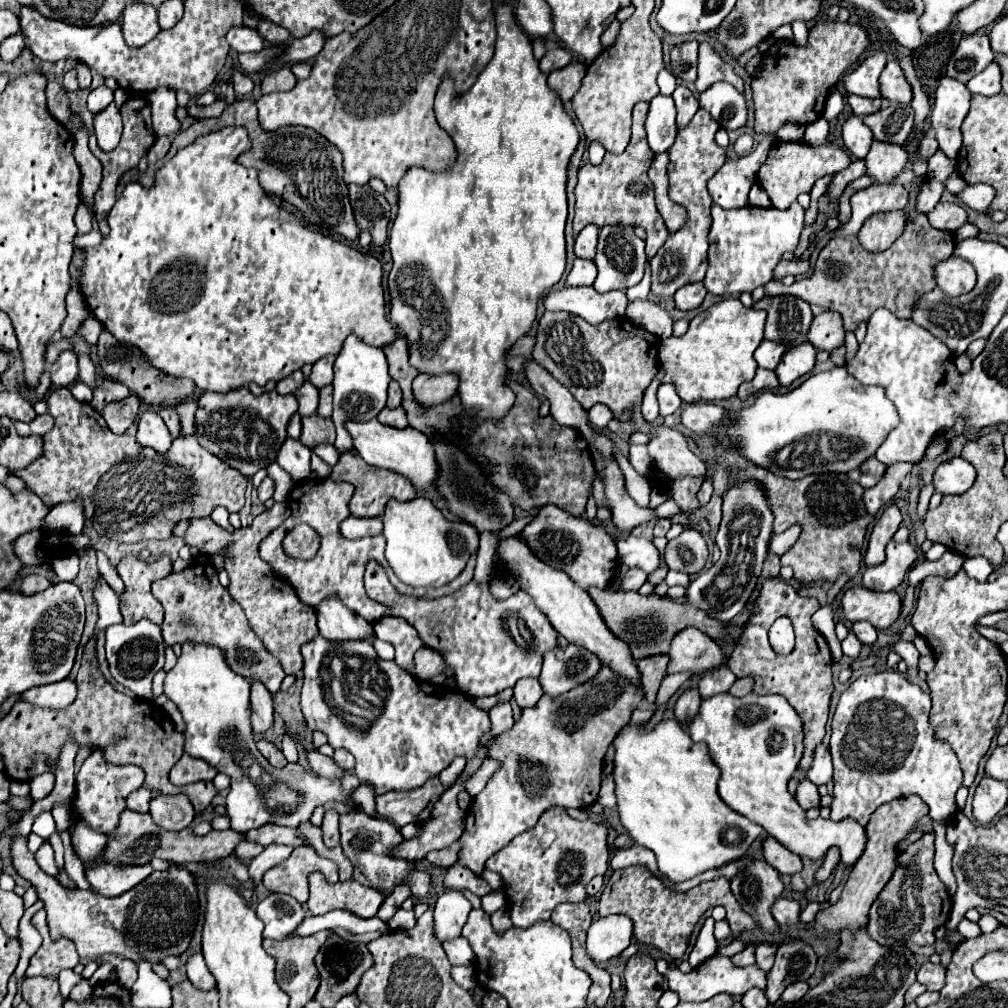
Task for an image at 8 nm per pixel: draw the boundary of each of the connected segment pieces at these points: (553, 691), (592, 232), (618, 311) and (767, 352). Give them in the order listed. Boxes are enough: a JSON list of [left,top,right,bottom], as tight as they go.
[[538,643,602,697],[574,225,598,259],[544,287,628,325],[754,341,786,369]]

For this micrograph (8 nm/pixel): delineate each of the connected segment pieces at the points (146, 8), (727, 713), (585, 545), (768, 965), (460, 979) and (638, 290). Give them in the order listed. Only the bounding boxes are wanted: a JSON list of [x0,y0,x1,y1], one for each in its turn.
[[122,5,160,47],[688,693,867,863],[520,505,618,589],[756,941,778,971],[451,966,476,991],[626,267,650,301]]

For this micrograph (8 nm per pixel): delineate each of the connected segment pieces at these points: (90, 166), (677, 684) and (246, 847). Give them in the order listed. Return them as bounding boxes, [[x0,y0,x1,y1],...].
[[74,129,102,203],[655,672,692,706],[234,839,264,859]]

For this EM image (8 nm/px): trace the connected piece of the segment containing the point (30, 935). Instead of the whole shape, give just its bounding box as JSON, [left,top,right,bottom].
[13,901,42,981]

